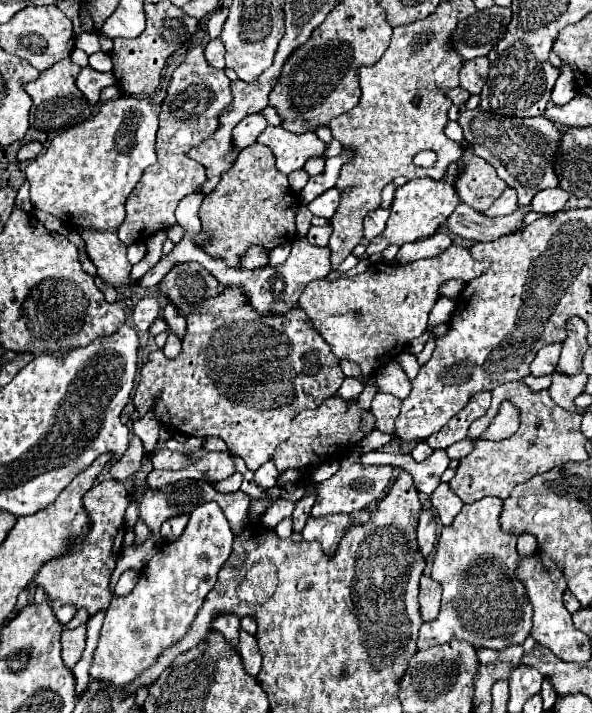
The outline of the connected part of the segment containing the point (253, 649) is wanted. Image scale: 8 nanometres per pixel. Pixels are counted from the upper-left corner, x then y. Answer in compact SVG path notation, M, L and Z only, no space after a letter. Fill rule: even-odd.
M240 630L240 658L242 658L242 664L246 668L246 672L256 678L260 668L262 668L262 658L260 658L260 652L258 652L258 644L256 644L256 638L244 630Z

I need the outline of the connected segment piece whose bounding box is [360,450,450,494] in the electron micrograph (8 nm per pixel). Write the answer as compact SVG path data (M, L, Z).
M434 450L432 456L428 456L422 462L414 462L410 454L392 454L379 451L371 451L360 456L364 465L390 465L404 468L412 478L418 492L432 494L434 488L440 484L440 476L450 464L450 458L446 450Z

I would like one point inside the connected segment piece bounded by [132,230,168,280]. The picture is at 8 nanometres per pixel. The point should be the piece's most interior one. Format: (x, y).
(154, 244)

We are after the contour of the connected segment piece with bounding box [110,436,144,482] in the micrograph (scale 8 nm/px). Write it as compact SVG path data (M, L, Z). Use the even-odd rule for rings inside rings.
M134 436L134 438L130 440L128 448L126 448L126 454L124 454L118 462L114 462L114 464L110 466L110 474L112 474L112 478L124 482L126 478L134 476L134 474L138 472L138 468L140 468L142 456L144 456L144 446L142 446L140 438Z

